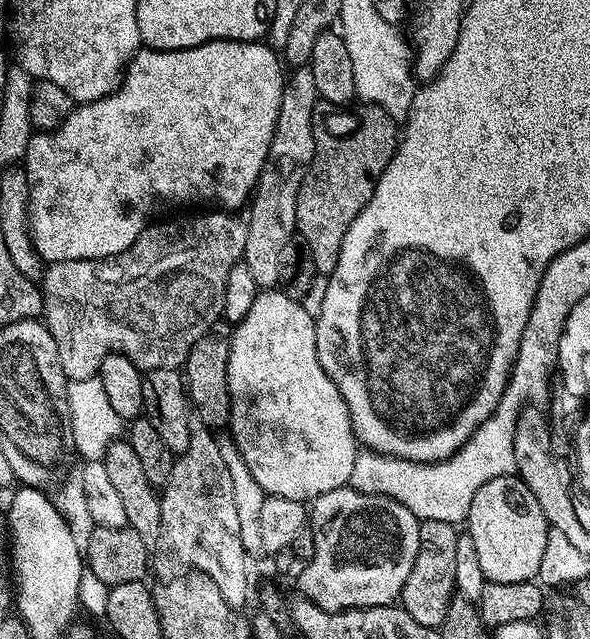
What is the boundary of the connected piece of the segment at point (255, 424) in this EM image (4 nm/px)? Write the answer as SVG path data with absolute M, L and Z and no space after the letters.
M276 287L257 292L254 303L250 303L250 311L246 311L244 318L232 330L228 386L232 396L232 406L228 412L227 428L232 429L232 441L236 444L241 459L244 460L243 468L250 475L254 475L254 483L258 483L258 487L262 487L265 495L311 503L318 495L322 495L326 491L343 489L351 482L354 459L358 452L358 442L350 423L350 411L346 407L336 384L328 378L326 371L322 371L320 360L316 354L316 323L313 314L309 313L301 302L290 299L287 293Z

